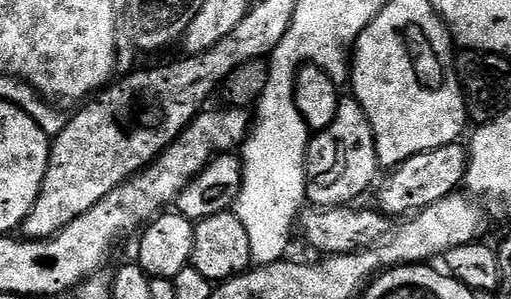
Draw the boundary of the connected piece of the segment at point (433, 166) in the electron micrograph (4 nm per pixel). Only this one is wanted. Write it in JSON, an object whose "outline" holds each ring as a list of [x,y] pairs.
{"outline":[[[456,143],[442,145],[405,159],[388,172],[391,174],[384,181],[382,178],[378,182],[377,188],[374,190],[374,193],[376,192],[375,201],[373,201],[374,208],[381,213],[386,213],[392,219],[402,218],[404,215],[411,215],[416,211],[430,210],[433,203],[451,196],[464,184],[467,178],[468,152],[466,144]]]}

